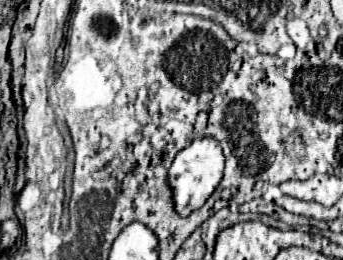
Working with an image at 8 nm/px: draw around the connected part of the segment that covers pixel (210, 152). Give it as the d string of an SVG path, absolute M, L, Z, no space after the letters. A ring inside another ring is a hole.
M197 138L193 140L187 148L183 148L181 152L177 152L171 168L169 168L169 188L173 192L173 204L175 204L175 212L179 216L189 216L193 210L201 208L205 204L205 200L213 194L213 190L219 186L221 178L223 178L223 152L219 148L219 144L211 138Z

